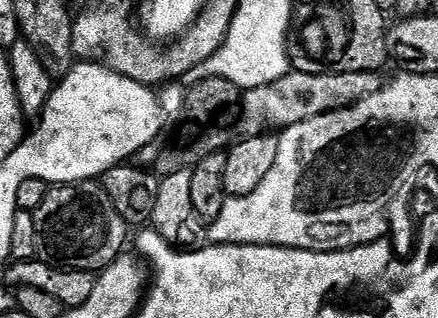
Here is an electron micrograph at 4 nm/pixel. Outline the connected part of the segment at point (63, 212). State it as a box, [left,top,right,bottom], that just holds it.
[34,181,130,273]

